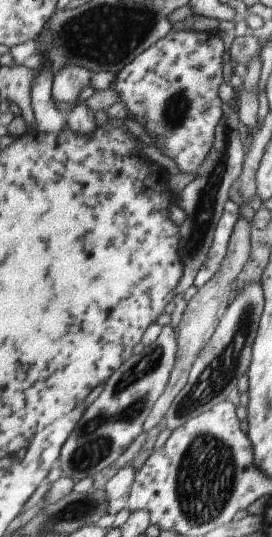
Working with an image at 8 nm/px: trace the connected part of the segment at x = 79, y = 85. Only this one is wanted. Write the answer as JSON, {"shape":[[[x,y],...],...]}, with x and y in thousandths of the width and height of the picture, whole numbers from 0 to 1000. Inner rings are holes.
{"shape":[[[235,123],[195,140],[188,177],[206,190],[272,192],[290,186],[301,164],[331,160],[338,134],[309,123]]]}

